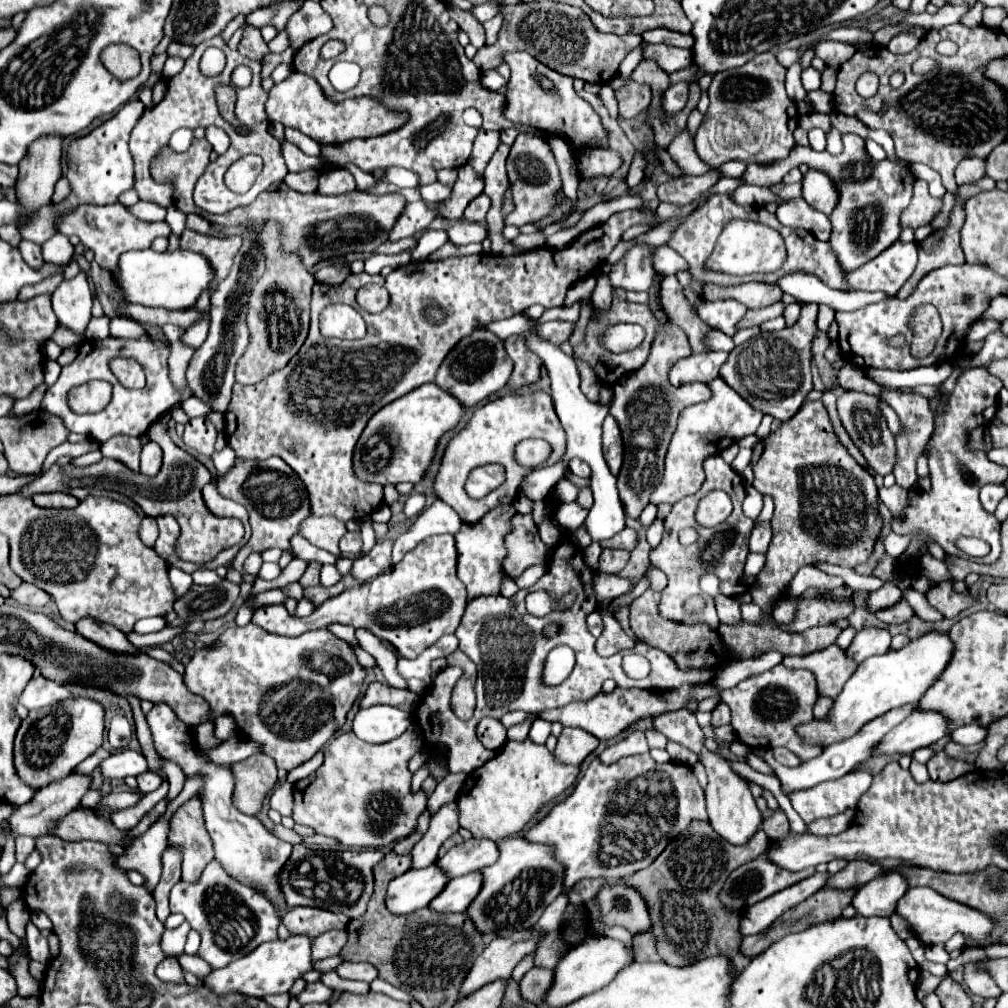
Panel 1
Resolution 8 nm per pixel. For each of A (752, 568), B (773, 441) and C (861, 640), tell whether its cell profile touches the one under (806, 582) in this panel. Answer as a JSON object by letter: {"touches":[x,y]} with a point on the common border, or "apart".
{"A":"apart","B":{"touches":[795,574]},"C":"apart"}

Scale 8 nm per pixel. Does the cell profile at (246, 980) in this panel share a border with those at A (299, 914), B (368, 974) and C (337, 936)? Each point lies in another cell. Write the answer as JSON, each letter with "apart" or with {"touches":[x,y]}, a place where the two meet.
{"A":{"touches":[302,934]},"B":"apart","C":{"touches":[310,950]}}

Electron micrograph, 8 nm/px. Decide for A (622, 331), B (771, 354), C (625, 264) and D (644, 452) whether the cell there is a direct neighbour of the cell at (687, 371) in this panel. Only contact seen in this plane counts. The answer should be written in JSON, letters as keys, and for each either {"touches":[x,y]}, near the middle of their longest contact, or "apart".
{"A":"apart","B":{"touches":[723,363]},"C":"apart","D":{"touches":[684,383]}}

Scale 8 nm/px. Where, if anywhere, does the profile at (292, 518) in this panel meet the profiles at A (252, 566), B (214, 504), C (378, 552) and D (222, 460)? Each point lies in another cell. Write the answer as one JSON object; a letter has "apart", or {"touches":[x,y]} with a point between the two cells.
{"A":{"touches":[247,557]},"B":{"touches":[241,505]},"C":"apart","D":{"touches":[228,471]}}

